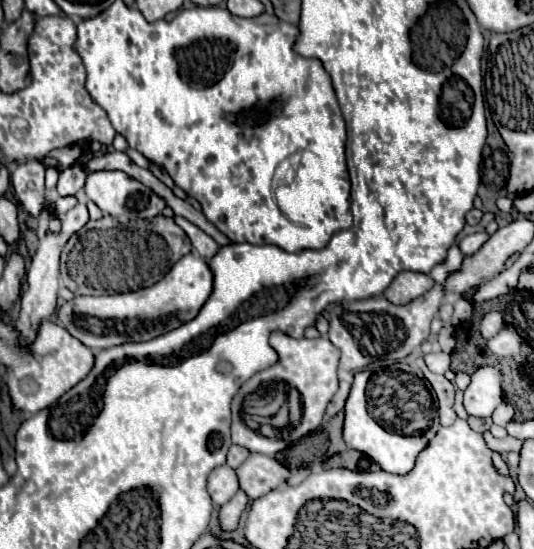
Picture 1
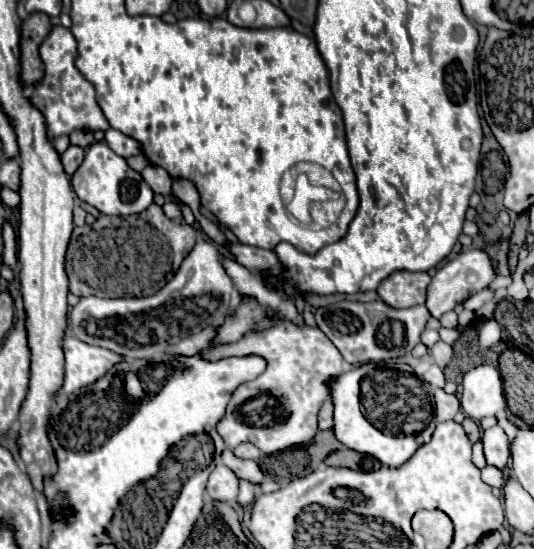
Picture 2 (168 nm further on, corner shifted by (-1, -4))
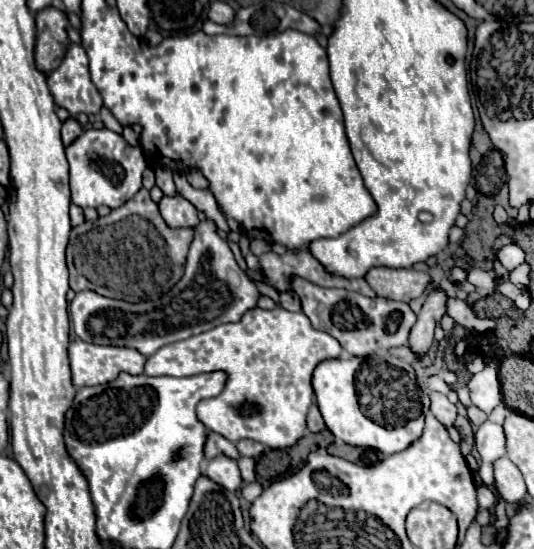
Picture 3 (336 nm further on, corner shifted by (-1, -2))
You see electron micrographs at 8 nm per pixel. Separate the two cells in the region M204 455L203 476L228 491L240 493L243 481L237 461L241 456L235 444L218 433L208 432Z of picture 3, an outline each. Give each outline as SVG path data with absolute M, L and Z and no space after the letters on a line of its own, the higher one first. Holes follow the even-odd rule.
M208 432L207 441L204 446L205 460L211 460L220 455L232 458L234 461L240 459L239 451L228 439L218 433Z
M220 455L219 457L207 460L202 470L203 476L208 477L208 479L211 479L214 483L224 487L224 489L228 489L228 491L240 493L243 487L243 481L237 461Z

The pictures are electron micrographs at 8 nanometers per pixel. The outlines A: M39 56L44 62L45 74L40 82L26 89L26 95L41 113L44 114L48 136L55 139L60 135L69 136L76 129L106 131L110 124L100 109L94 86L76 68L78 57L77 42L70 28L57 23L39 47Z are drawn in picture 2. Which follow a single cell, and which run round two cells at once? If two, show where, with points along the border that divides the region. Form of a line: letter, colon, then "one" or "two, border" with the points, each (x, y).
A: one

